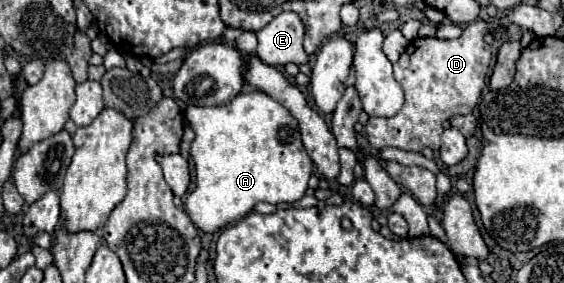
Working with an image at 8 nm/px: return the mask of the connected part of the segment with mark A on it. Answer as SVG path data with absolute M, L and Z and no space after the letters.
M261 90L241 92L229 104L223 106L187 106L184 115L195 132L191 156L195 162L197 184L195 192L191 192L185 200L185 212L197 228L205 232L217 232L223 226L241 220L245 214L253 210L257 202L297 202L305 196L307 182L313 172L313 160L303 148L299 122L275 98Z

